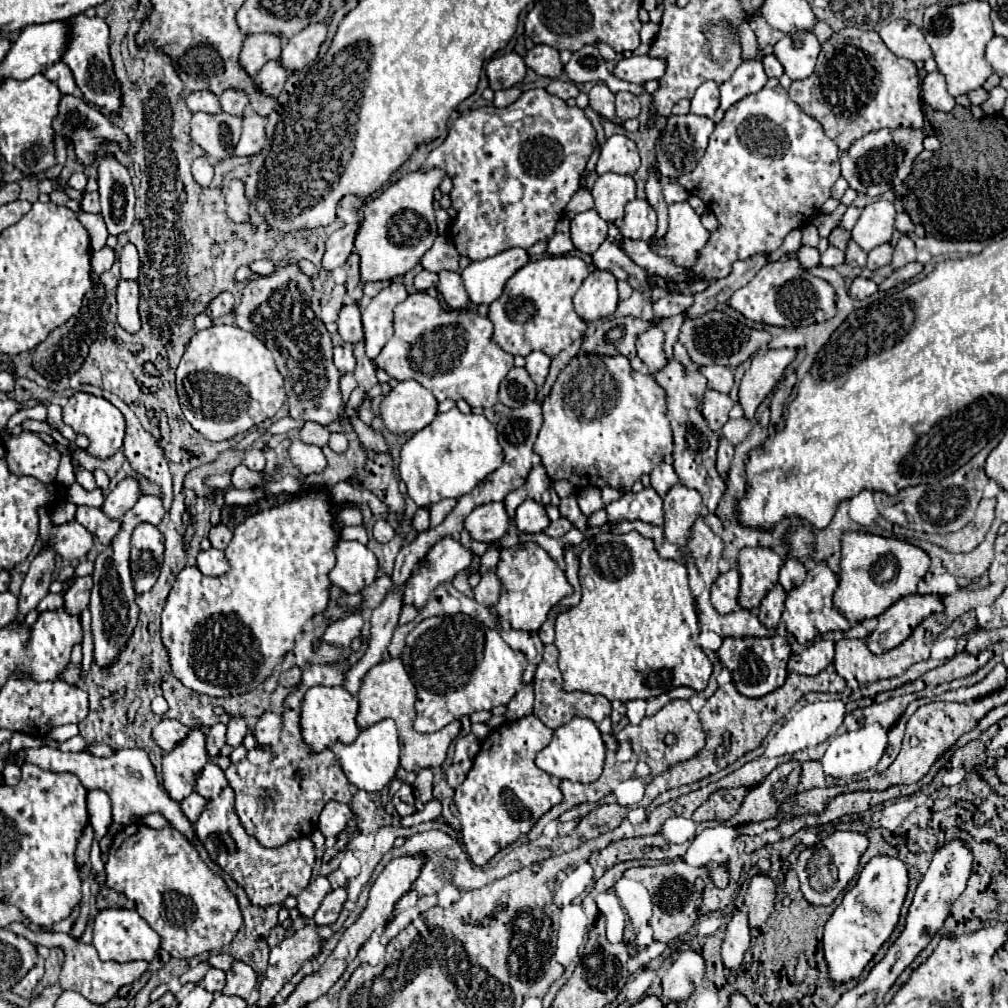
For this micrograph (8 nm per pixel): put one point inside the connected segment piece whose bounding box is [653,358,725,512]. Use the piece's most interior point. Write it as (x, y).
(694, 448)

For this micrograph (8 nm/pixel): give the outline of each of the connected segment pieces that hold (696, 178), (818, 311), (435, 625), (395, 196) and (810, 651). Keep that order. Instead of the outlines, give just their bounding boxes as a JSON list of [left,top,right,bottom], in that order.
[[619,86,841,282],[729,258,837,326],[401,614,527,732],[355,170,445,282],[789,640,835,676]]

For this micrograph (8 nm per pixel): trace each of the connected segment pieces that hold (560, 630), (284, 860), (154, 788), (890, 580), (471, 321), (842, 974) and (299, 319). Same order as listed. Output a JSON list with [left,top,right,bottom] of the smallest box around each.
[[555,532,713,702],[195,786,315,906],[19,746,193,840],[833,532,929,620],[375,294,513,408],[823,856,909,984],[233,266,341,424]]

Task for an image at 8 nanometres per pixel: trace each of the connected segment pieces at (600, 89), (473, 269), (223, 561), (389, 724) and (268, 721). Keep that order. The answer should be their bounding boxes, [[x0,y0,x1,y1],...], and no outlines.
[[589,84,621,124],[463,248,529,304],[197,548,229,576],[331,720,399,792],[253,712,281,744]]

